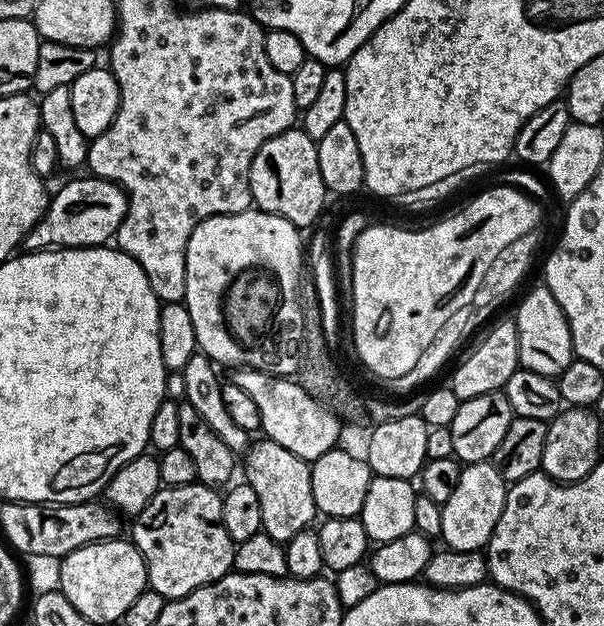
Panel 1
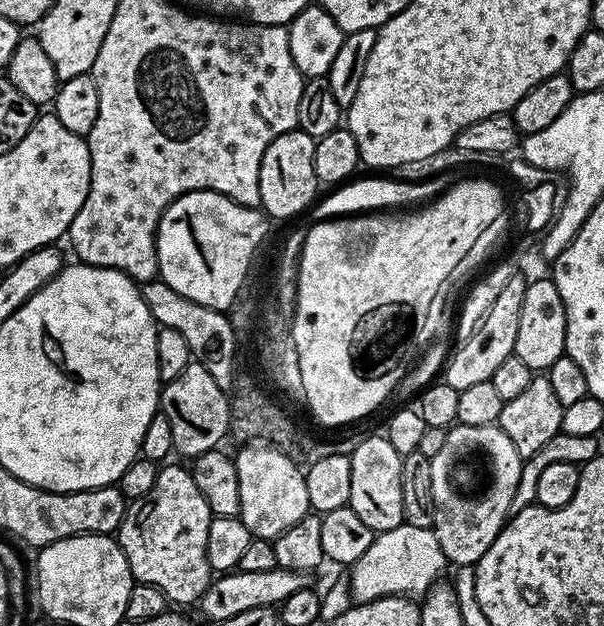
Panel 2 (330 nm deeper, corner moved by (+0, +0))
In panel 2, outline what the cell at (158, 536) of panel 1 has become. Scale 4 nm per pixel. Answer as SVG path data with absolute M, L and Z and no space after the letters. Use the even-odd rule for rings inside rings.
M165 463L157 471L154 490L150 490L150 494L146 494L143 500L133 507L136 508L133 512L131 509L125 515L118 529L118 543L126 554L126 562L135 583L158 586L158 590L162 590L173 605L195 605L214 576L206 558L206 534L210 534L213 515L210 506L206 506L206 498L202 498L202 493L194 483L191 471L185 465L183 468L180 464L172 463Z

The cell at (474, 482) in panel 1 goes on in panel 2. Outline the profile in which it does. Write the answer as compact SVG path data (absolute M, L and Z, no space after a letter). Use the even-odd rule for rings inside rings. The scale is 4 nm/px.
M499 423L490 426L456 424L448 428L446 442L431 456L436 523L434 531L445 561L475 566L490 550L494 538L510 516L510 502L518 490L522 458Z

